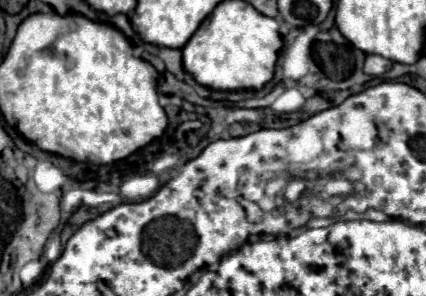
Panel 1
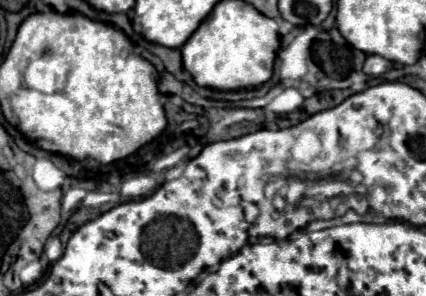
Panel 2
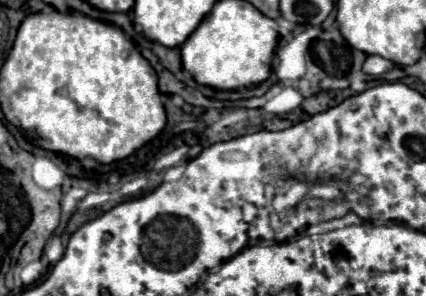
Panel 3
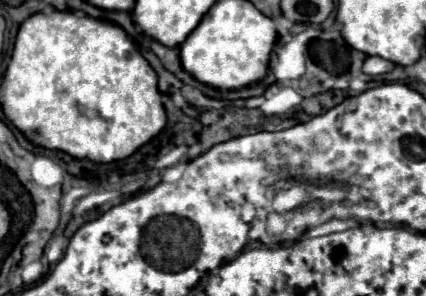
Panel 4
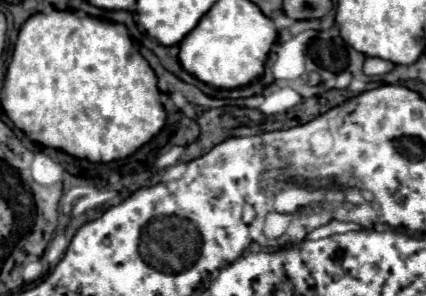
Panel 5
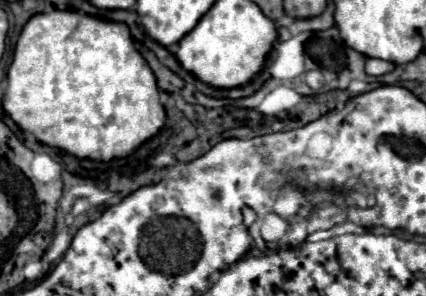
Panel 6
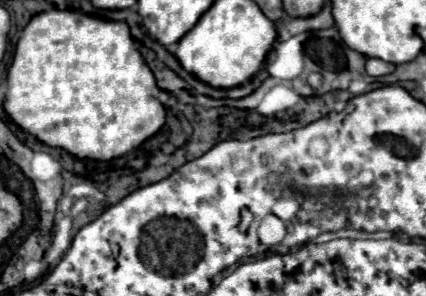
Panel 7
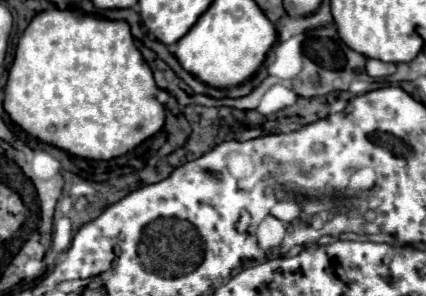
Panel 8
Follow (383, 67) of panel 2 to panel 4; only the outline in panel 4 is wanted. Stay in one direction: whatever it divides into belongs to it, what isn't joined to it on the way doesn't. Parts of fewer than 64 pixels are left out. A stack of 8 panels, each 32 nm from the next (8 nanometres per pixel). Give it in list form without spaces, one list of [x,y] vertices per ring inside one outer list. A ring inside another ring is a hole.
[[[368,56],[366,62],[364,62],[364,74],[370,74],[370,76],[378,76],[378,74],[386,74],[394,68],[392,62],[380,58],[380,56]]]

